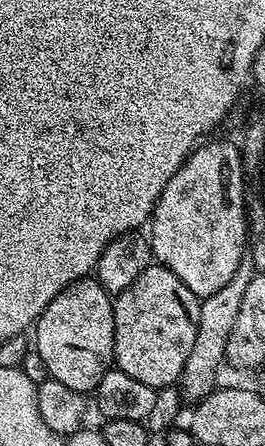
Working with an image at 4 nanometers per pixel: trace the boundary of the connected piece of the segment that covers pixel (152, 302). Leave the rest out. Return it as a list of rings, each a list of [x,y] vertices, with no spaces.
[[[153,262],[126,290],[122,290],[115,297],[114,310],[114,357],[115,367],[122,369],[130,378],[138,378],[138,382],[146,382],[146,386],[154,389],[171,388],[180,379],[186,358],[193,349],[197,337],[199,306],[201,297],[196,296],[186,286],[182,286],[180,279],[164,267],[163,264]]]

